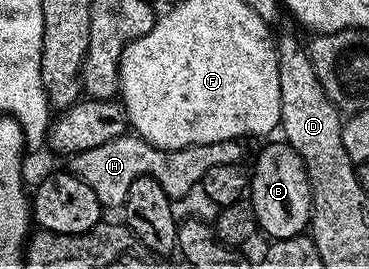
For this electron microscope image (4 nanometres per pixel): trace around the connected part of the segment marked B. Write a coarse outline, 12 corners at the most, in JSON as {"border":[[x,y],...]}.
{"border":[[263,147],[248,181],[257,228],[279,241],[312,221],[306,165]]}

